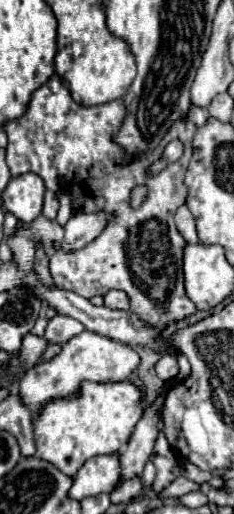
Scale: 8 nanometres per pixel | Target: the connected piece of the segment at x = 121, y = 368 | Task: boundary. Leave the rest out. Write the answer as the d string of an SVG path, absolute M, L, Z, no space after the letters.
M83 331L67 341L57 357L47 363L37 363L25 373L19 383L19 399L35 415L47 401L51 401L51 397L67 397L67 393L75 393L83 381L125 381L137 365L139 355L127 345L93 331Z

